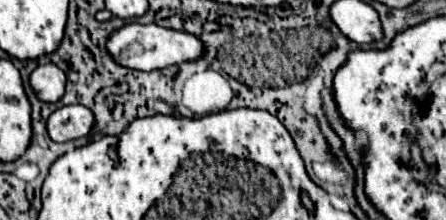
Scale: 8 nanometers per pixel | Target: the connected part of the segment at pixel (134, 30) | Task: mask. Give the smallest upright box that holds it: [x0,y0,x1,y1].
[107,22,205,70]

